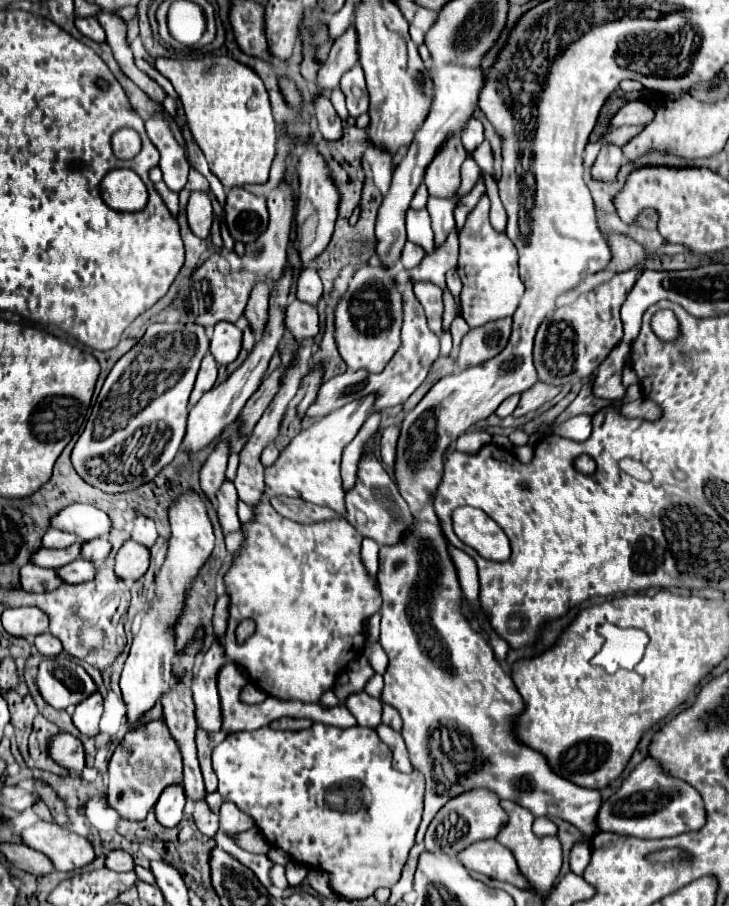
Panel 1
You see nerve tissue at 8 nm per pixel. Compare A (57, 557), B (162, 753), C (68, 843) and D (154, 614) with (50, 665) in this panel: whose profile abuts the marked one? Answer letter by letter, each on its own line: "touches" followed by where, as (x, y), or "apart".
A: apart
B: apart
C: apart
D: apart

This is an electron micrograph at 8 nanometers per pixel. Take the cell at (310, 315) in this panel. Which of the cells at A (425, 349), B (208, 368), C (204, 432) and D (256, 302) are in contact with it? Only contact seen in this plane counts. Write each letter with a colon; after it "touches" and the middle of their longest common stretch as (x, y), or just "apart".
A: apart
B: apart
C: touches (284, 315)
D: apart

